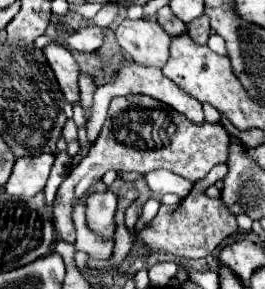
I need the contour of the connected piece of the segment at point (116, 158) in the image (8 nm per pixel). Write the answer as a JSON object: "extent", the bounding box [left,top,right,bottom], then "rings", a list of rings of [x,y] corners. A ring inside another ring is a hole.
{"extent":[52,94,228,242],"rings":[[[132,94],[132,96],[116,96],[110,102],[108,118],[88,150],[86,158],[72,168],[70,176],[60,184],[52,212],[54,212],[54,228],[58,232],[58,238],[64,242],[76,240],[76,230],[72,222],[72,210],[78,200],[84,200],[88,188],[98,182],[104,172],[116,170],[116,172],[152,172],[158,168],[170,170],[190,182],[198,182],[204,178],[212,166],[226,162],[228,158],[228,132],[222,124],[192,124],[192,120],[184,120],[180,112],[174,108],[168,108],[168,104],[154,100],[144,94]]]}

